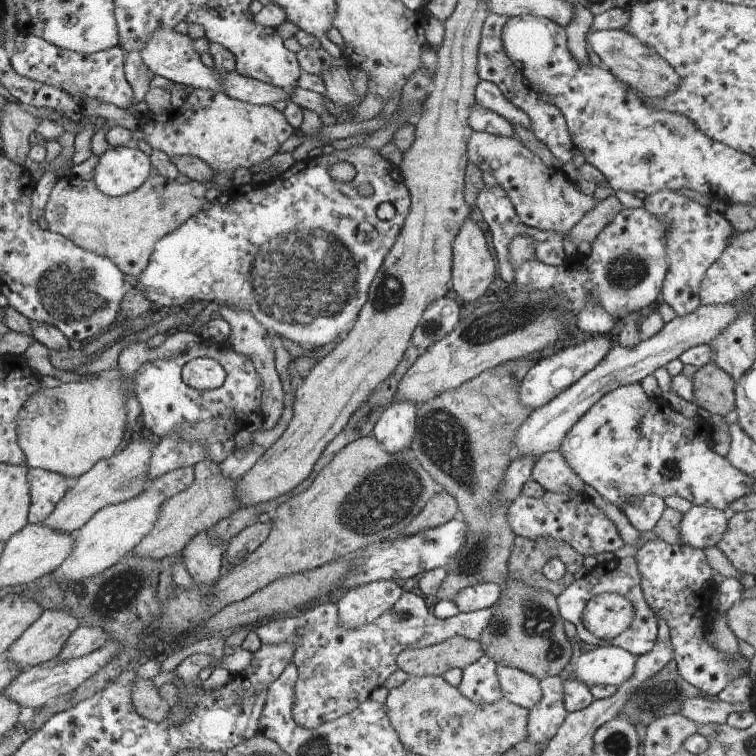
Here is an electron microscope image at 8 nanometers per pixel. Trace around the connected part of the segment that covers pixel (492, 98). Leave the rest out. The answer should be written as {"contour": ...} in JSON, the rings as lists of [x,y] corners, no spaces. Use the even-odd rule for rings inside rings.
{"contour":[[[480,80],[480,86],[476,86],[476,98],[480,98],[480,106],[489,109],[498,115],[509,120],[514,127],[520,125],[524,128],[531,129],[531,122],[528,114],[514,106],[512,102],[506,98],[500,88],[490,82],[490,80]]]}

